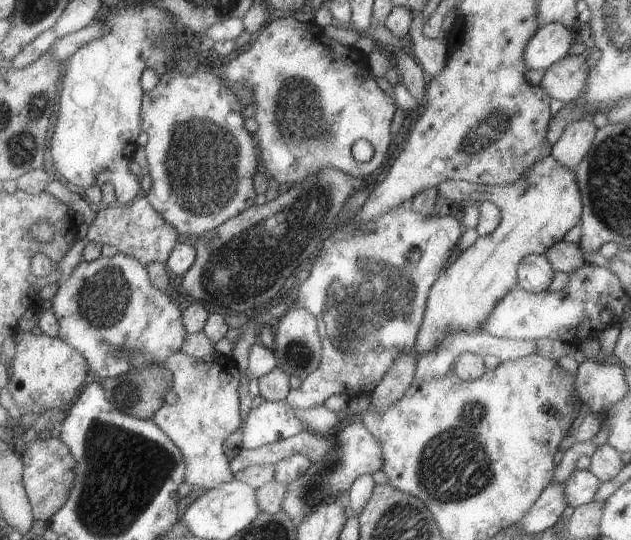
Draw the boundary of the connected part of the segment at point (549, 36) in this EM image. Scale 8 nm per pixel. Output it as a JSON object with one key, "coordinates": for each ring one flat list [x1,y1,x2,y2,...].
{"coordinates":[[562,23,539,26,524,47,524,65,527,69,545,70,568,55,568,50,576,41,576,31,564,27]]}

